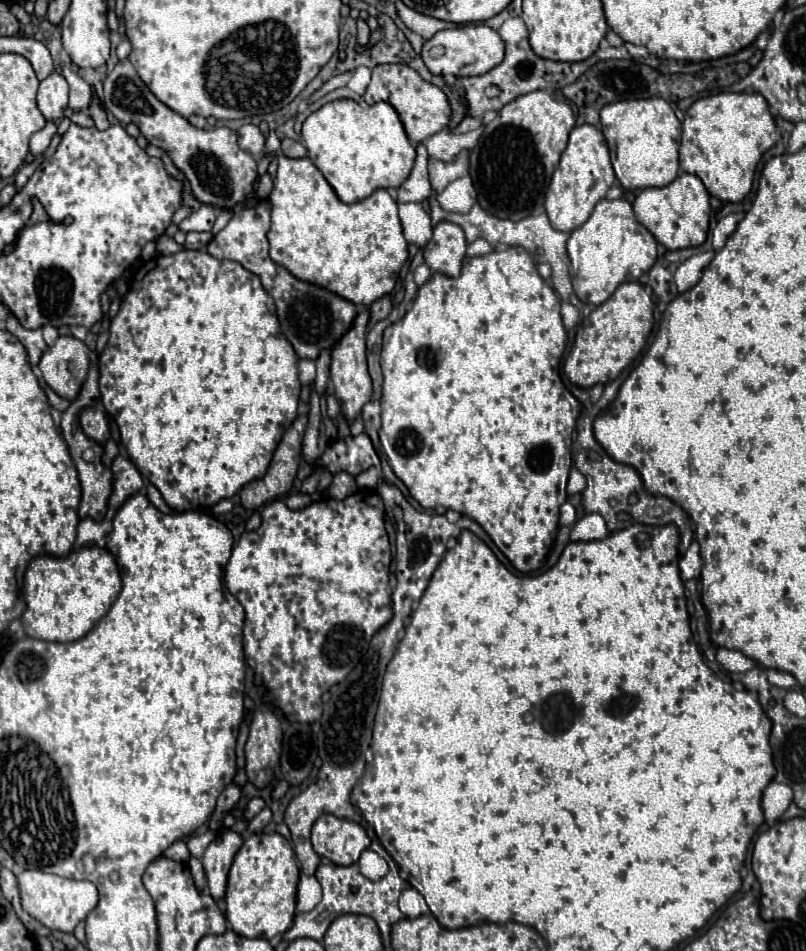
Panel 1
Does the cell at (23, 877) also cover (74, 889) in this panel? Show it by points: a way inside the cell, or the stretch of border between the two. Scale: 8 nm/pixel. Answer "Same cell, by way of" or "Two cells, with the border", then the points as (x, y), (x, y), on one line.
Same cell, by way of (54, 886)

